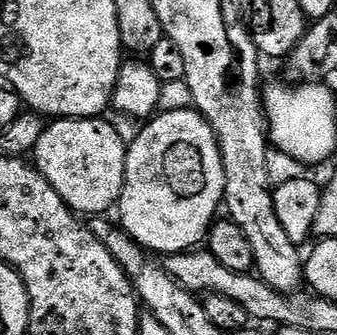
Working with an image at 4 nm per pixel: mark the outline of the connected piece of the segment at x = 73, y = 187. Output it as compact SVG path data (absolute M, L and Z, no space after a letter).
M104 118L90 120L53 119L38 138L34 149L36 171L46 178L46 182L50 182L50 186L54 186L54 190L58 190L60 197L67 202L73 212L83 214L88 218L99 217L101 214L107 213L107 208L115 209L124 185L124 171L128 157L126 140L120 137L120 132L114 125L107 124L106 121L107 119Z

